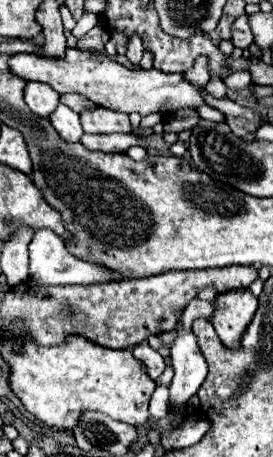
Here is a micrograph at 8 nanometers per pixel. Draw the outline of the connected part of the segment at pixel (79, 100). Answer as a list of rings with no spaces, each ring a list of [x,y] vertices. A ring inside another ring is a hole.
[[[63,94],[61,98],[59,98],[59,102],[61,104],[65,104],[65,106],[69,106],[69,108],[73,108],[75,112],[81,112],[83,108],[91,108],[93,106],[93,102],[87,102],[83,96],[79,96],[79,94]]]

